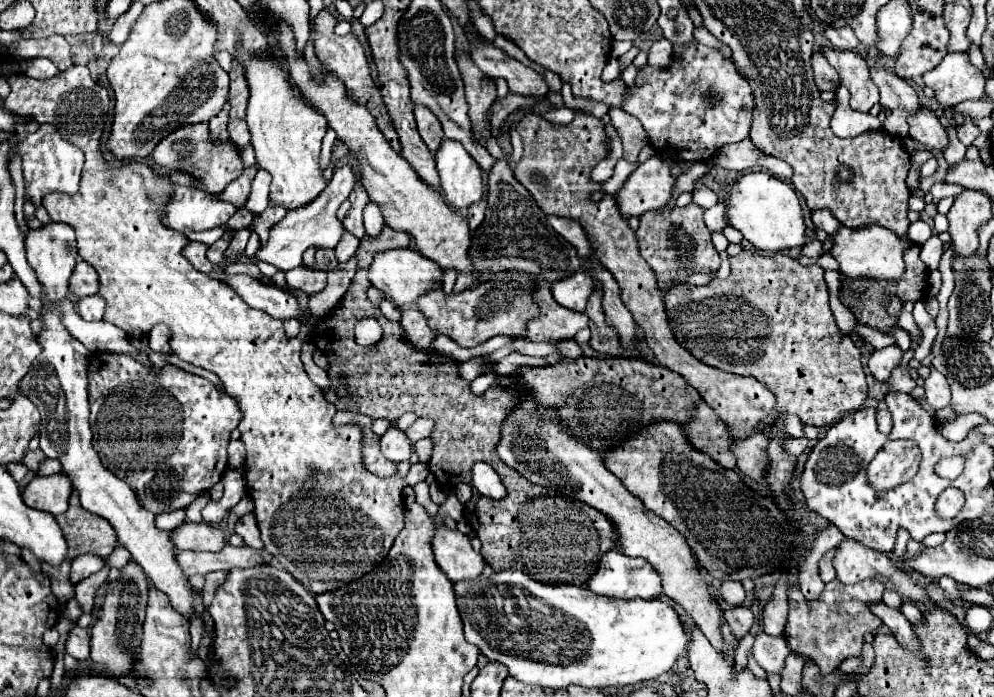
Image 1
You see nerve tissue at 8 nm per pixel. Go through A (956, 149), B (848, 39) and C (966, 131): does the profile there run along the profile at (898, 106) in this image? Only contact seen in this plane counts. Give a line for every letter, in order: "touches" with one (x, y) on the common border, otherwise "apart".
A: apart
B: apart
C: apart

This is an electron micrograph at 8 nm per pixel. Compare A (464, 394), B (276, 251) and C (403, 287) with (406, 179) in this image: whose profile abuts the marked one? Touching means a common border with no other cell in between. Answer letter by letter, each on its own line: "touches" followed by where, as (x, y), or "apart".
A: touches (401, 230)
B: touches (360, 175)
C: touches (428, 258)

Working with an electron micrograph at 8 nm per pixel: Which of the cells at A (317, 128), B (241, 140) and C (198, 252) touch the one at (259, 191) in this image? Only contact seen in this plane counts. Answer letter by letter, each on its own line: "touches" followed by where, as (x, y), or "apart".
A: touches (270, 182)
B: apart
C: apart

